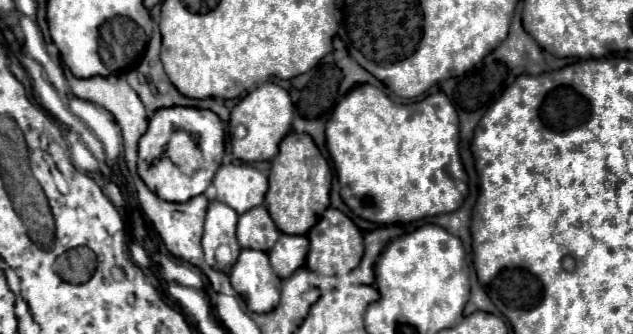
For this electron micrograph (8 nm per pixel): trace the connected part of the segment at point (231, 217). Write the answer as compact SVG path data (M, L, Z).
M218 200L210 202L201 245L204 248L206 264L210 264L212 268L218 268L218 262L214 258L218 246L230 246L232 262L238 258L240 244L236 240L236 222L238 222L238 214L230 206L224 206L224 202Z

